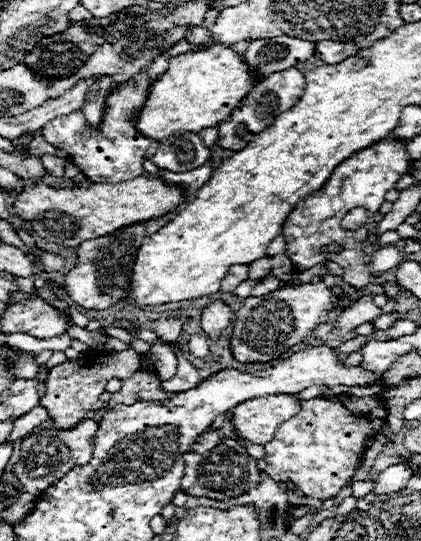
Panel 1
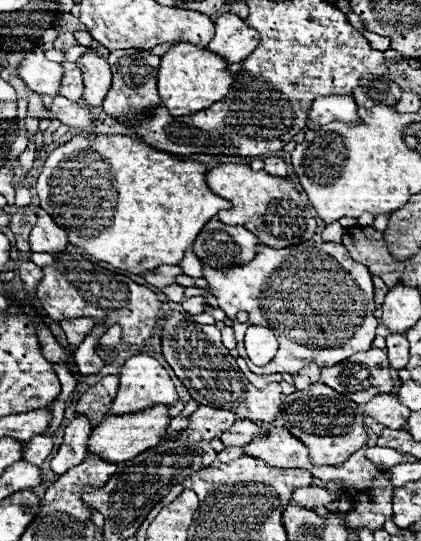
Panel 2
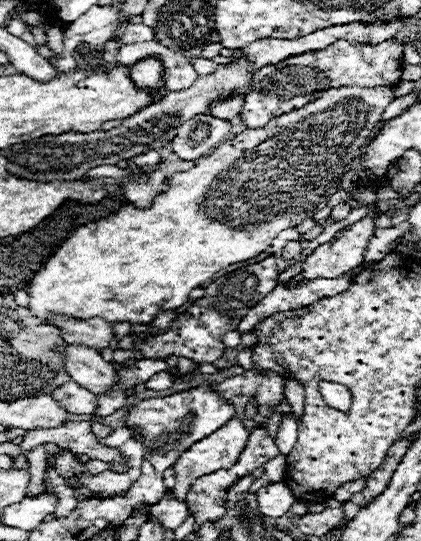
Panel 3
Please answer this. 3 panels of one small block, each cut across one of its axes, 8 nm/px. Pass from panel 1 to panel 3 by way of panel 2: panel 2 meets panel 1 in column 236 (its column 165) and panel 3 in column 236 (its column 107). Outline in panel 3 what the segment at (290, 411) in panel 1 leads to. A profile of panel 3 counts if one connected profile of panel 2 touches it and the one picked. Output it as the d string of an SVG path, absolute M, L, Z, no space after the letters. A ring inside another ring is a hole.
M232 418L228 420L222 428L218 428L216 432L212 432L210 436L194 442L186 452L180 454L178 462L174 464L174 472L176 472L176 496L178 498L186 498L192 482L204 474L212 474L216 470L226 470L230 468L238 456L242 454L242 450L246 448L246 442L248 442L248 436L250 436L250 430L242 426L242 422L238 418Z

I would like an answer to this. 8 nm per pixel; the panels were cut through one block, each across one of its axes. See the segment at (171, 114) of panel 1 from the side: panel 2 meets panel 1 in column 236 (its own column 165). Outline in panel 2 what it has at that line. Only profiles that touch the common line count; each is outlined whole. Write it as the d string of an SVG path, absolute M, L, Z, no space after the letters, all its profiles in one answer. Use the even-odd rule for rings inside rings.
M178 42L162 56L158 70L160 100L172 116L188 116L206 110L228 94L234 82L234 74L228 72L228 66L230 64L224 58L216 56L216 52L208 52L208 48L196 48L196 44Z

